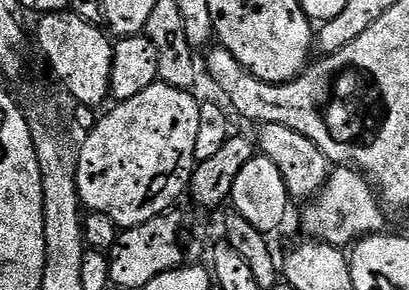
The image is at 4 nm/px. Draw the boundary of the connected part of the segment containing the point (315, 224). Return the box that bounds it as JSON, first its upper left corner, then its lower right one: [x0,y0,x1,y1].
[301,167,385,246]

